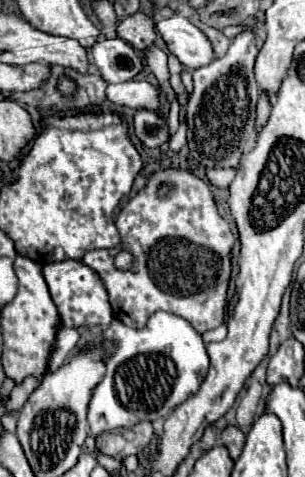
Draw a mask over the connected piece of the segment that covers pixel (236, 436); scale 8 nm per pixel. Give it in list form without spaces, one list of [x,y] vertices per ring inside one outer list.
[[[227,426],[227,428],[221,432],[221,440],[223,440],[223,444],[229,448],[231,458],[237,460],[237,456],[239,456],[241,450],[243,450],[243,444],[245,444],[245,434],[243,434],[237,426]]]

